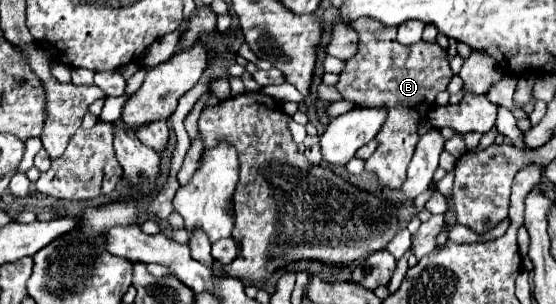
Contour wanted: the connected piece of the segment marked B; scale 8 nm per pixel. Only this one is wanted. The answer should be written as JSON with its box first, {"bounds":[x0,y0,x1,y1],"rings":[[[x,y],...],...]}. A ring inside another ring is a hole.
{"bounds":[336,18,452,188],"rings":[[[358,18],[352,22],[352,28],[360,36],[358,54],[346,60],[346,68],[340,74],[336,88],[346,100],[356,102],[358,106],[384,106],[388,104],[388,122],[376,136],[380,142],[378,150],[366,160],[366,170],[378,174],[380,182],[390,188],[400,188],[406,180],[406,168],[412,160],[418,142],[418,122],[424,118],[424,112],[434,104],[438,92],[446,90],[452,70],[446,60],[446,50],[438,44],[416,42],[404,46],[396,40],[396,28],[384,26],[374,18]]]}

